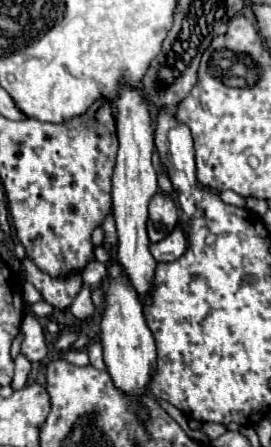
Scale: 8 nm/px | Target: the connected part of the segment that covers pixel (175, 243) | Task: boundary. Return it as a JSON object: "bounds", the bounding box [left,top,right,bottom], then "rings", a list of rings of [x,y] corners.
{"bounds":[149,227,187,263],"rings":[[[175,227],[175,231],[169,237],[165,237],[159,243],[153,243],[149,247],[149,251],[151,251],[151,255],[155,257],[157,263],[161,263],[161,261],[177,261],[185,253],[185,249],[187,249],[187,241],[185,241],[185,235],[181,233],[179,227]]]}

